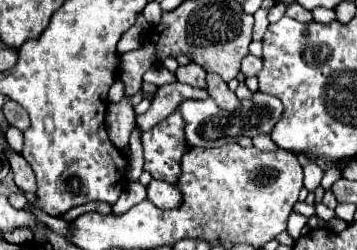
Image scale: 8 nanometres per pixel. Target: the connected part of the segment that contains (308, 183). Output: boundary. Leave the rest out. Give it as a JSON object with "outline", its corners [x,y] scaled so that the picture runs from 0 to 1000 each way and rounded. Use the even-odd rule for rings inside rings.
{"outline":[[[860,652],[860,668],[854,668],[854,748],[866,764],[882,764],[894,748],[894,724],[902,720],[905,700],[908,684],[888,652]]]}

